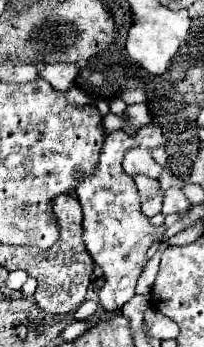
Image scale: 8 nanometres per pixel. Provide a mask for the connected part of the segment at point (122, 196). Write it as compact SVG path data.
M152 120L150 124L142 126L140 132L134 136L118 130L108 132L106 142L100 152L100 164L94 176L82 180L76 188L76 196L84 210L84 244L94 262L104 270L106 284L100 288L100 304L104 310L120 310L132 296L134 286L140 278L142 266L146 262L146 252L150 244L164 234L160 228L152 228L150 220L140 212L140 198L132 176L122 170L122 160L126 150L140 146L140 148L158 148L164 146L164 134L160 124Z

